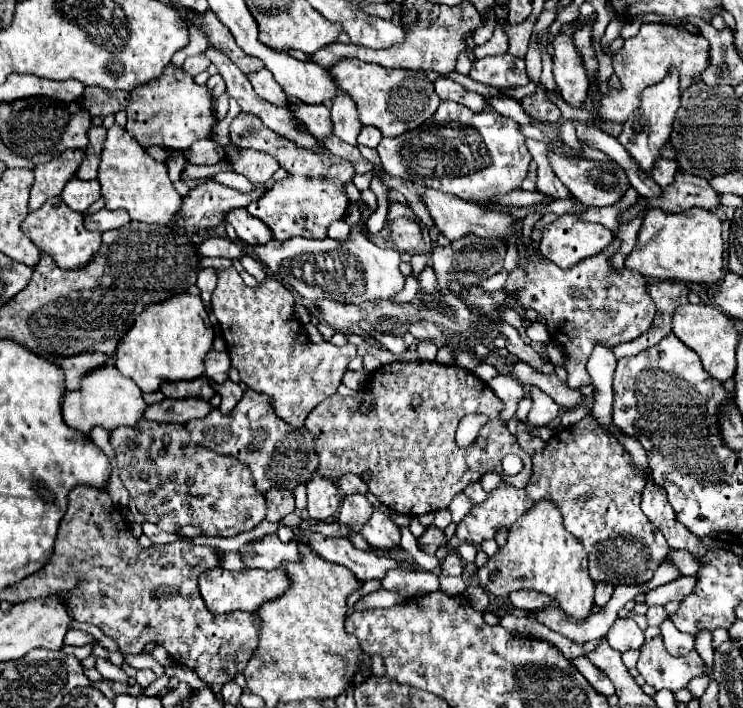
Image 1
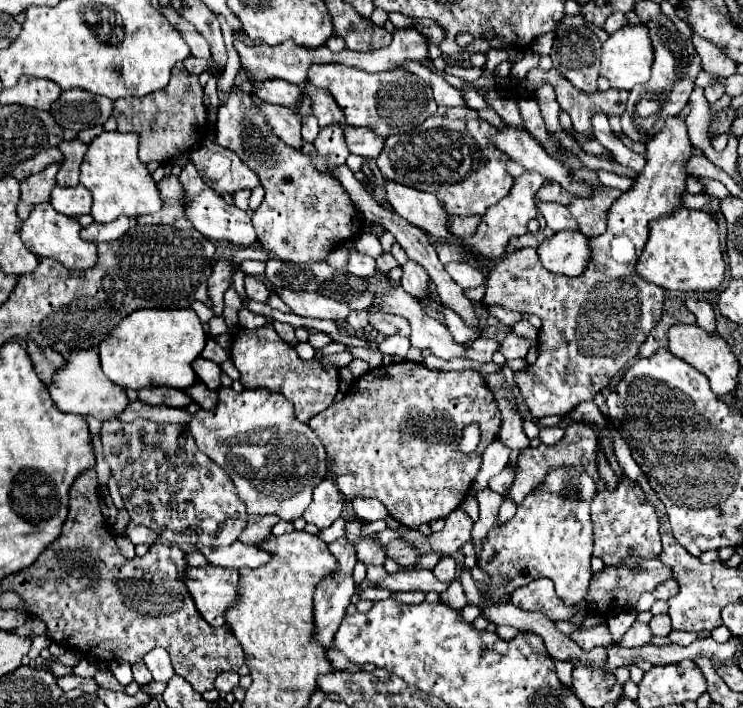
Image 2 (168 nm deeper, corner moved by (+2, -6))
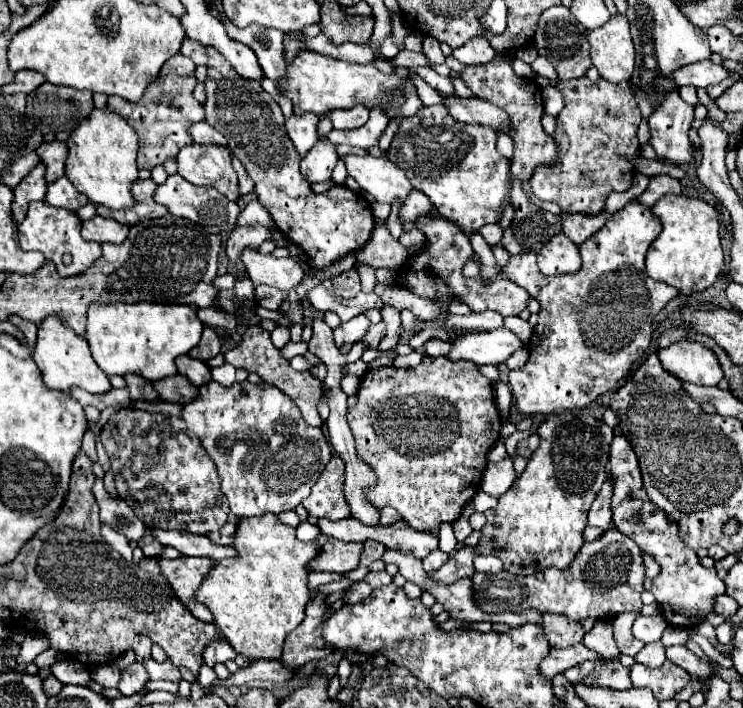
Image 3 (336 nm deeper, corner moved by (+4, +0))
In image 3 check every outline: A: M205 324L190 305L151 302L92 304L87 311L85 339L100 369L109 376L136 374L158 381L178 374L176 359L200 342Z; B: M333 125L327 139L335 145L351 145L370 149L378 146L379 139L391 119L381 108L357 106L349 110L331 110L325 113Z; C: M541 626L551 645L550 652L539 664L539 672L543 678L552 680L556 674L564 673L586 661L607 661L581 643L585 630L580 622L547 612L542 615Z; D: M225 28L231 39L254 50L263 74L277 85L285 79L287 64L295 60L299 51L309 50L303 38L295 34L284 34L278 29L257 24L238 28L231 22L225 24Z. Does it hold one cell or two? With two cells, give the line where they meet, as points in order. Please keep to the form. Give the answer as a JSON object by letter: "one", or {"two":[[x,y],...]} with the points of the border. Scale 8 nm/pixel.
{"A":"one","B":{"two":[[369,110],[367,120],[361,126],[352,129],[333,129]]},"C":{"two":[[580,643],[561,648],[551,648]]},"D":{"two":[[284,34],[282,55],[283,60],[287,63]]}}

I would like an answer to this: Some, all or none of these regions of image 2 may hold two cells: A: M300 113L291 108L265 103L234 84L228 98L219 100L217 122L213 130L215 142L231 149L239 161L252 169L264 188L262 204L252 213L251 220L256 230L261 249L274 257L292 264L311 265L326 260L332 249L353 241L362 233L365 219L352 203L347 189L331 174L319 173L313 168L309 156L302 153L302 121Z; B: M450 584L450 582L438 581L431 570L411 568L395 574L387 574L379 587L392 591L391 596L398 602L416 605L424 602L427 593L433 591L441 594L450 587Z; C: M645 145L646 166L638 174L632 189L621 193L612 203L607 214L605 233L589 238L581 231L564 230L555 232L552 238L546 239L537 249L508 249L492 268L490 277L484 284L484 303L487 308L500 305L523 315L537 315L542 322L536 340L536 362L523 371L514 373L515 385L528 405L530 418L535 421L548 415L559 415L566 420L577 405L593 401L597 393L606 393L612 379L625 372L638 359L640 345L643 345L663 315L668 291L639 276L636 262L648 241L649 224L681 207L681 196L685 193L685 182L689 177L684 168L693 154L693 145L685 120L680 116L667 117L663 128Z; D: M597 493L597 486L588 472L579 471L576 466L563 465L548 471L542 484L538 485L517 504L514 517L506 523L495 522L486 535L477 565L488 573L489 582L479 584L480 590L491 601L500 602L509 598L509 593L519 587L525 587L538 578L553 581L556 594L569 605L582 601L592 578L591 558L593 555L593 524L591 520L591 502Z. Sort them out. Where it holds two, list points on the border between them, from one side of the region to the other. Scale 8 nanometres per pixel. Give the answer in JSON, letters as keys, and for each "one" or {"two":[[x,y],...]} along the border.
{"A":{"two":[[253,96],[252,99],[262,111],[272,131],[286,144],[300,150]]},"B":{"two":[[393,592],[413,590],[425,594]]},"C":{"two":[[589,238],[587,262],[583,271],[575,276],[547,270],[539,261],[537,249]]},"D":"one"}

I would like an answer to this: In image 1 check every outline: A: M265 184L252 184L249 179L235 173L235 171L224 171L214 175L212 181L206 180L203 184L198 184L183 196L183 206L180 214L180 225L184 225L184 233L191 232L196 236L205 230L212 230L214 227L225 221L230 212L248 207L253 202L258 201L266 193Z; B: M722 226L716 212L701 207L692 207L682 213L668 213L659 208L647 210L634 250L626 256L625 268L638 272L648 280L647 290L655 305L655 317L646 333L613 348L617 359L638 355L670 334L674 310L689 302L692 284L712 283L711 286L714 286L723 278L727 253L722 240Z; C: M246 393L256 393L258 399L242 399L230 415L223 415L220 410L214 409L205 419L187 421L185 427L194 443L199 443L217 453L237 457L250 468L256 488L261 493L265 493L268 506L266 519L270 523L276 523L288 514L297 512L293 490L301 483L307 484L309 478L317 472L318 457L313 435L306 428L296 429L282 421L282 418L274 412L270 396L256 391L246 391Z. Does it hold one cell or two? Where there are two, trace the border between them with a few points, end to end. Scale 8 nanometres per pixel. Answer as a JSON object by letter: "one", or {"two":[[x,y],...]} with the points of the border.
{"A":{"two":[[213,180],[243,191],[248,191],[253,184]]},"B":{"two":[[648,281],[651,279],[681,280],[690,285]]},"C":{"two":[[292,490],[272,487],[265,493]]}}

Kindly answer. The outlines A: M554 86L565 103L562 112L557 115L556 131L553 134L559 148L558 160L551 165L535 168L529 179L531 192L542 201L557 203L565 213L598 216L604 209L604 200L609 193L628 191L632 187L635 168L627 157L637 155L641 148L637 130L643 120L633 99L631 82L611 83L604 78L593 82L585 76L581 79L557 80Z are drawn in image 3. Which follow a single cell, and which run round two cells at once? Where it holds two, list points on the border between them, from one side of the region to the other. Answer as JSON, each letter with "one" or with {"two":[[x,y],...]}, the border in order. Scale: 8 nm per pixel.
{"A":"one"}

